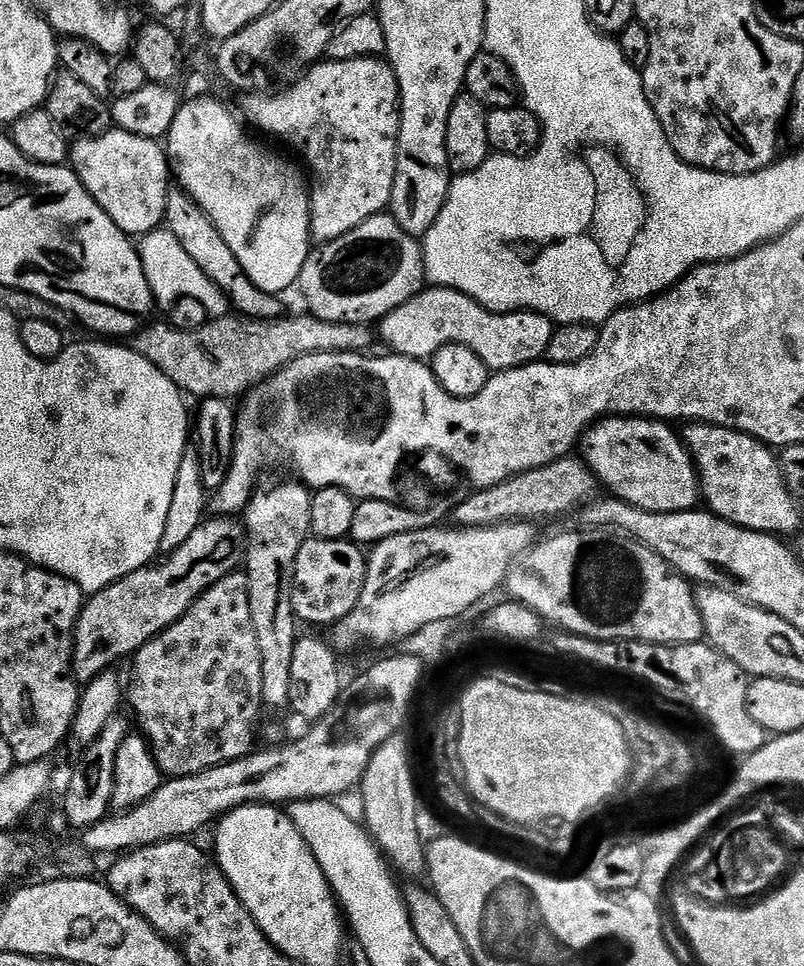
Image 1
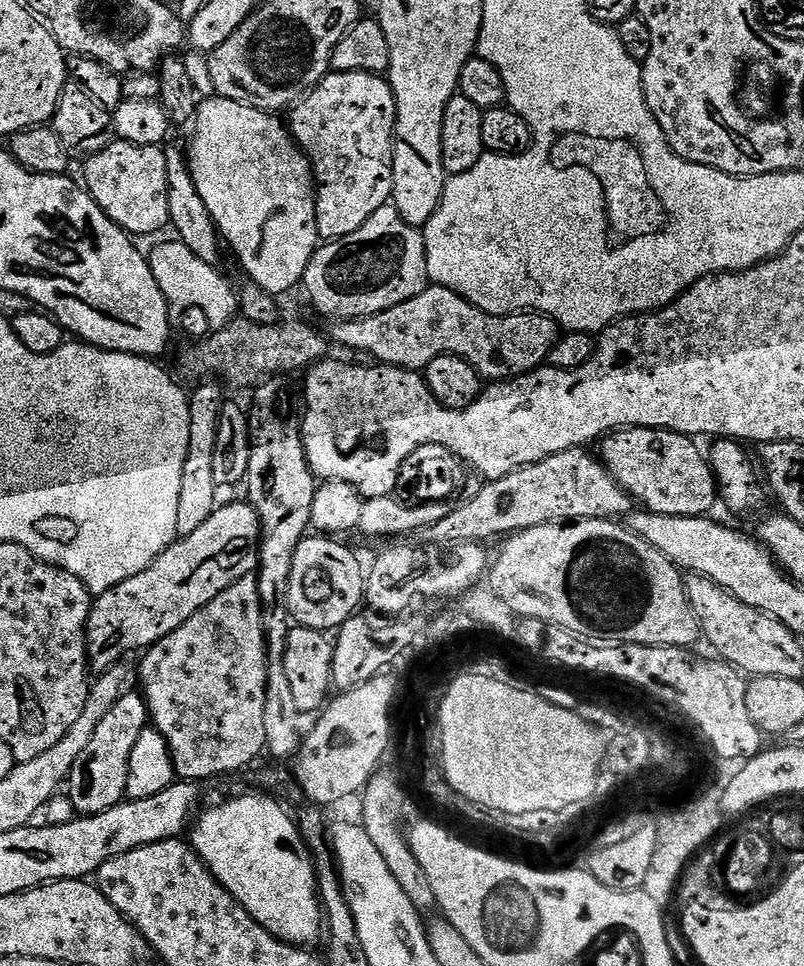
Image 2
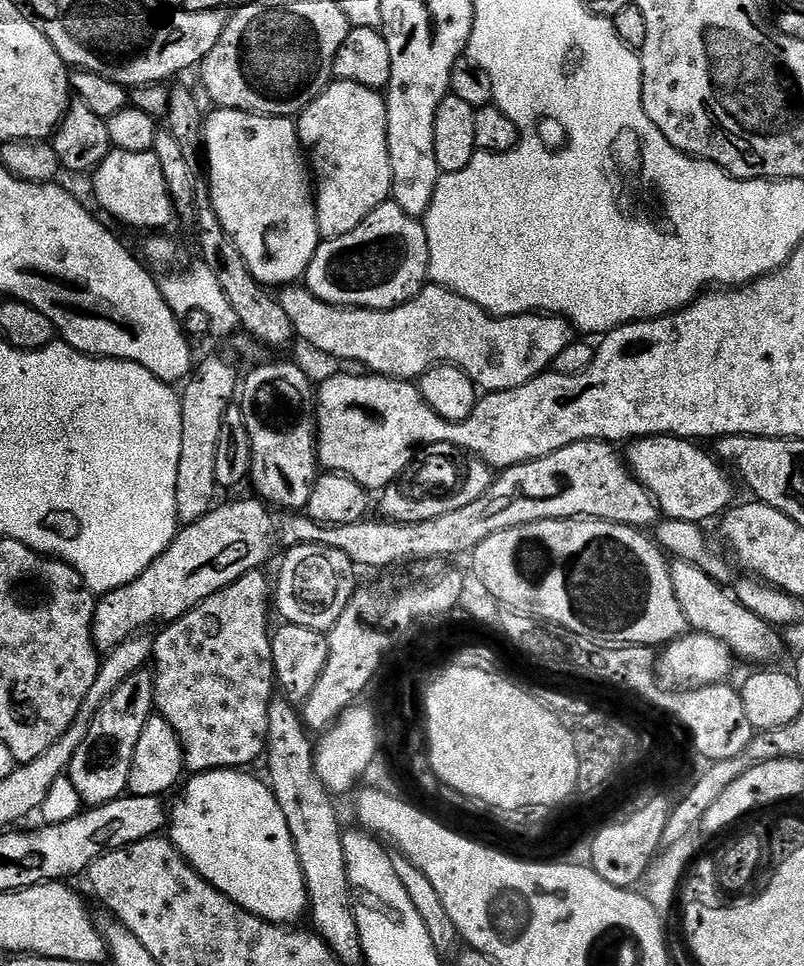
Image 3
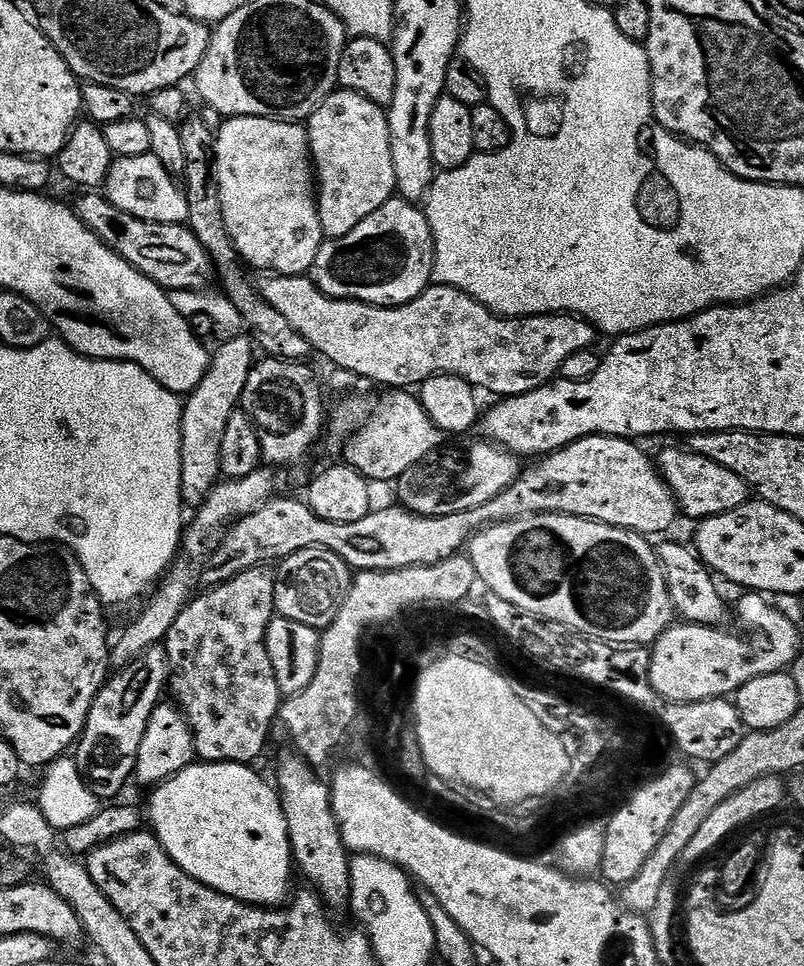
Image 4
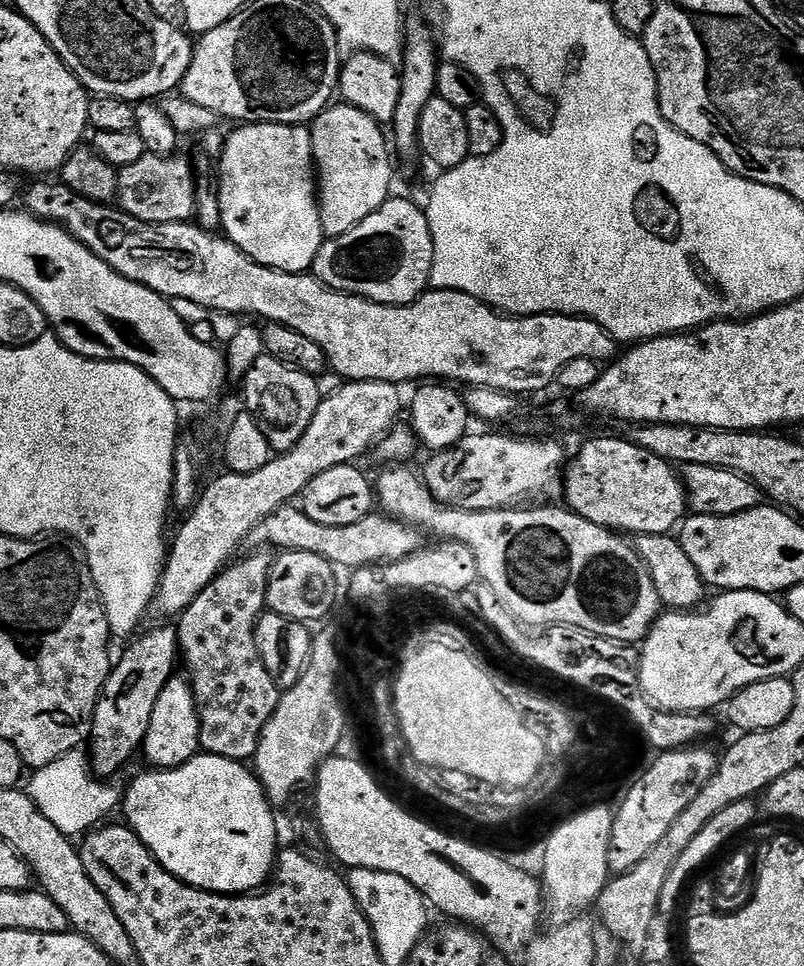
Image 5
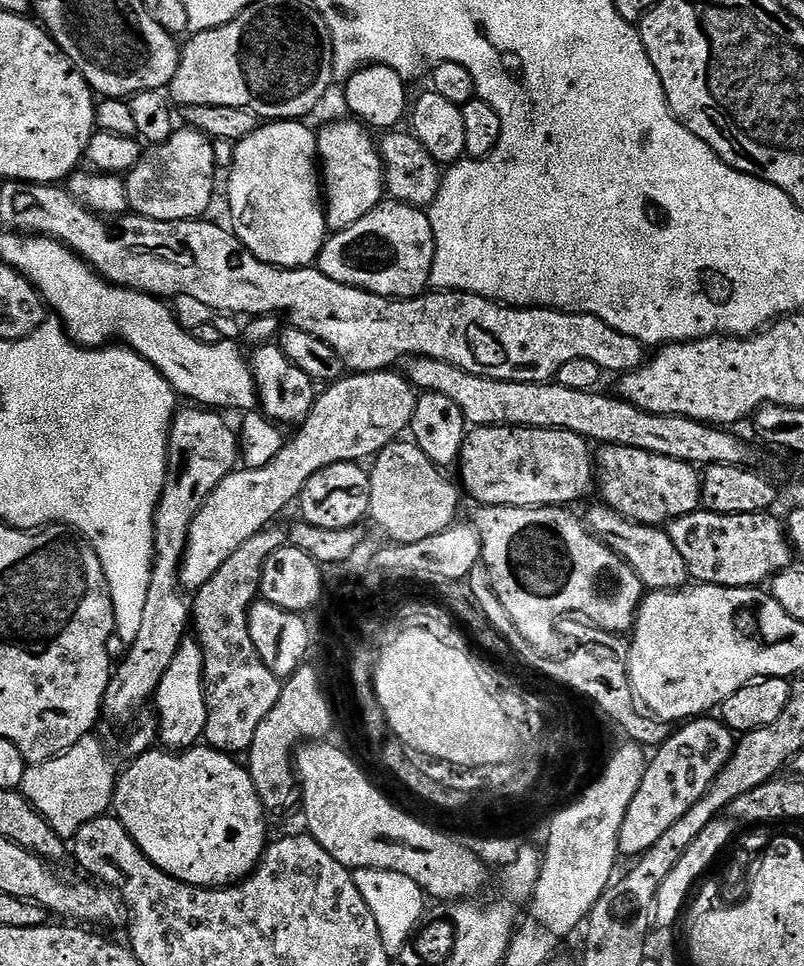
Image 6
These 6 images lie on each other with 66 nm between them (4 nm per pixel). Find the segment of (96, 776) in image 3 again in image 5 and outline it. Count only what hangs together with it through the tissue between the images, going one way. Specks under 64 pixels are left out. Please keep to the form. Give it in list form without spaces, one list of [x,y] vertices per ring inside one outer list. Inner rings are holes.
[[[175,627],[152,628],[149,632],[143,632],[141,631],[131,641],[133,644],[125,650],[124,657],[121,660],[119,657],[113,663],[112,672],[108,675],[108,681],[104,683],[104,689],[101,690],[100,697],[96,703],[90,733],[90,745],[92,744],[92,748],[90,747],[90,763],[93,772],[100,778],[112,778],[108,776],[118,775],[127,766],[128,759],[135,752],[137,754],[141,751],[147,730],[150,727],[150,716],[153,713],[154,704],[158,702],[158,694],[162,694],[166,682],[172,679],[178,668],[180,637],[177,629]]]

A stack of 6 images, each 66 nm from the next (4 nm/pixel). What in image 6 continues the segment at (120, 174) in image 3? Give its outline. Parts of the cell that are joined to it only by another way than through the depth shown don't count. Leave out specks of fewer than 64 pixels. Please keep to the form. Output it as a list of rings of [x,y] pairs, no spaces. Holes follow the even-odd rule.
[[[187,126],[173,131],[164,144],[149,147],[127,173],[128,207],[151,220],[199,220],[212,204],[212,179],[216,176],[213,141]]]

